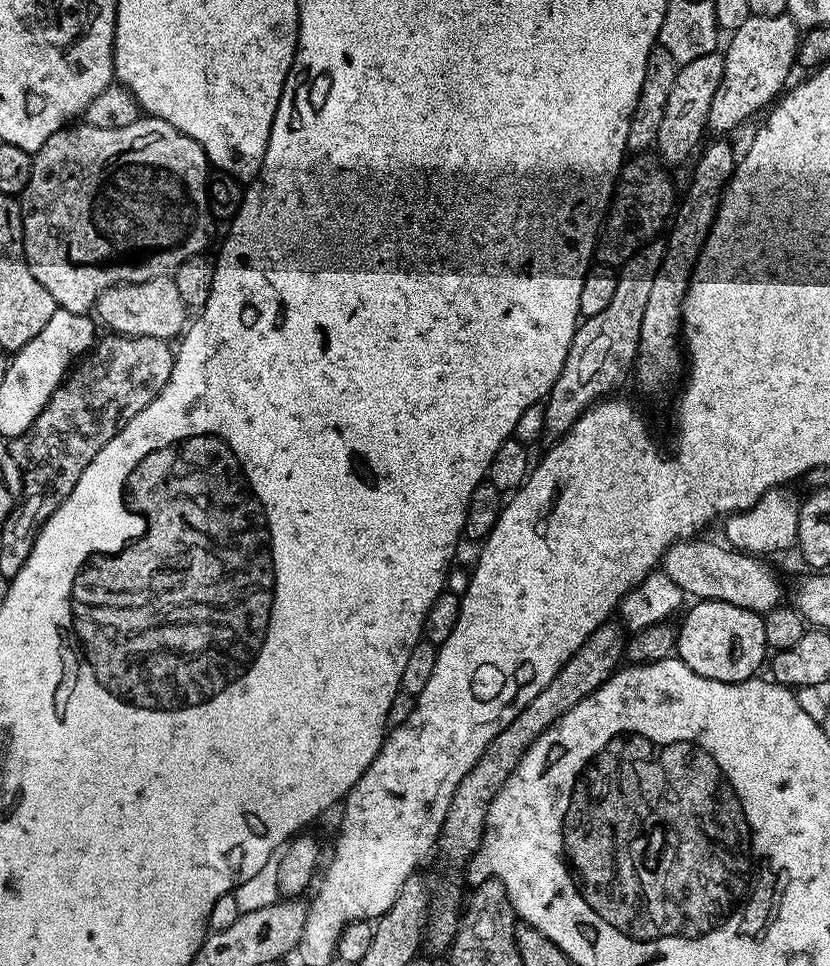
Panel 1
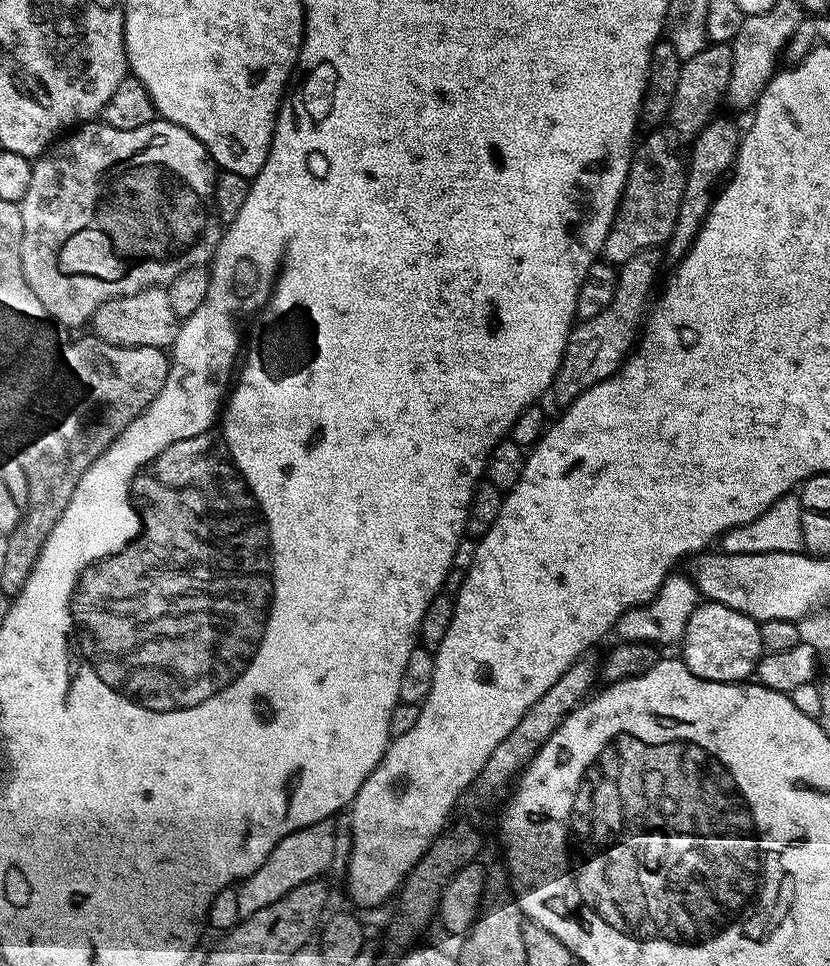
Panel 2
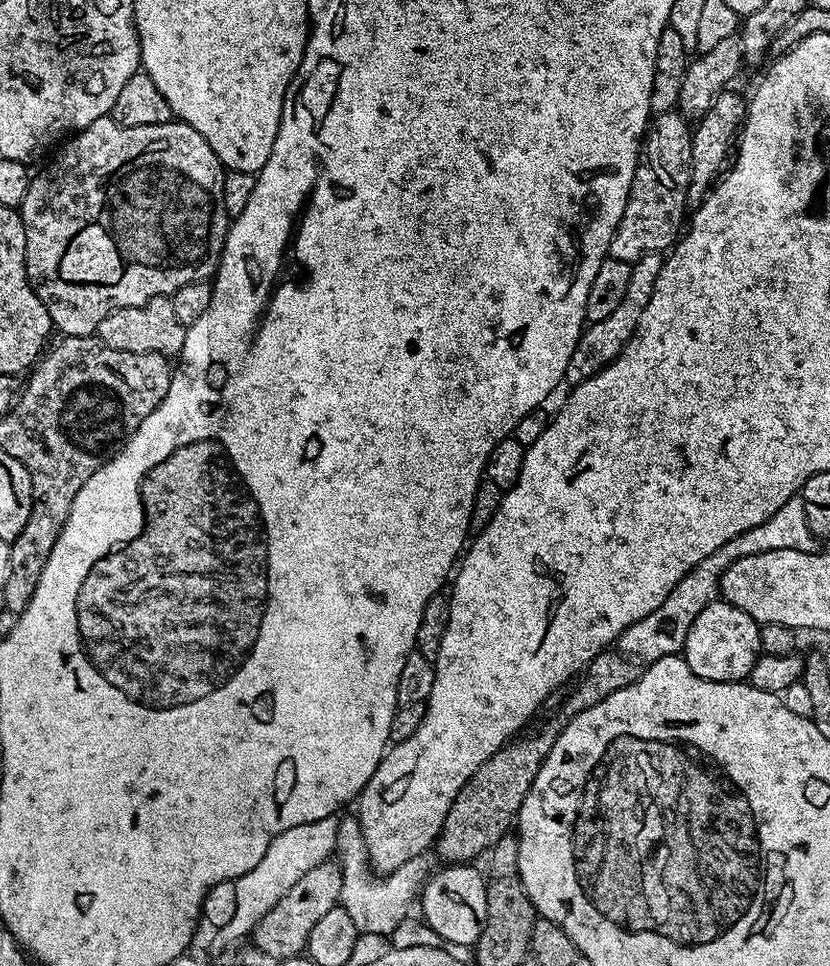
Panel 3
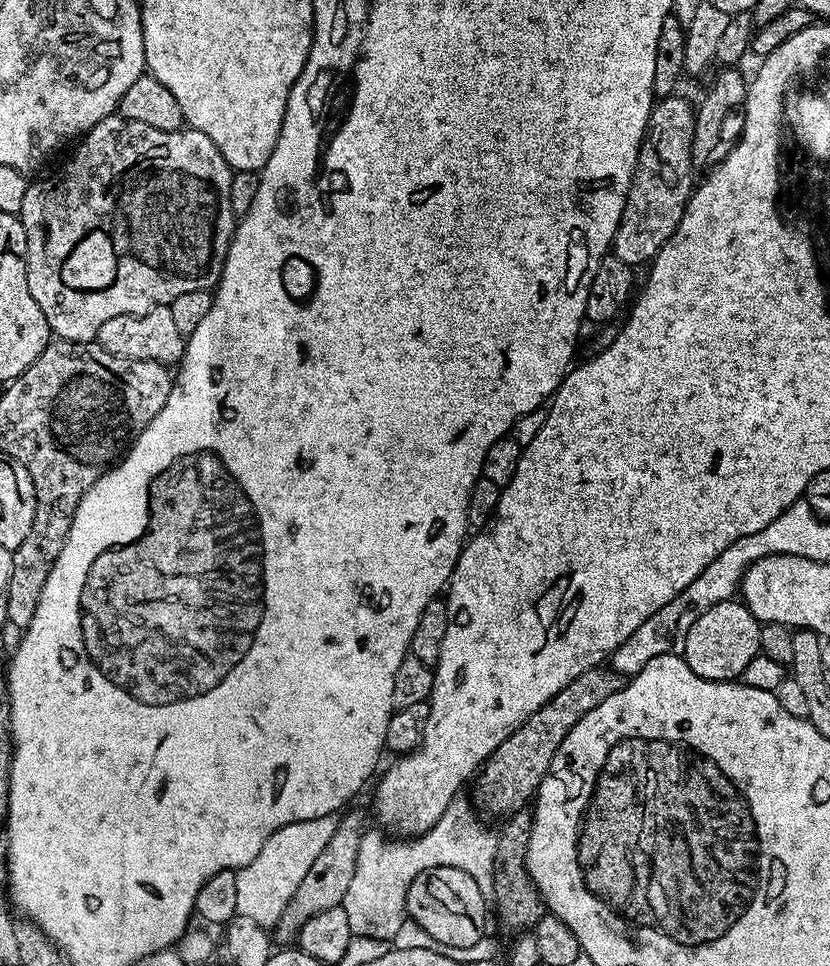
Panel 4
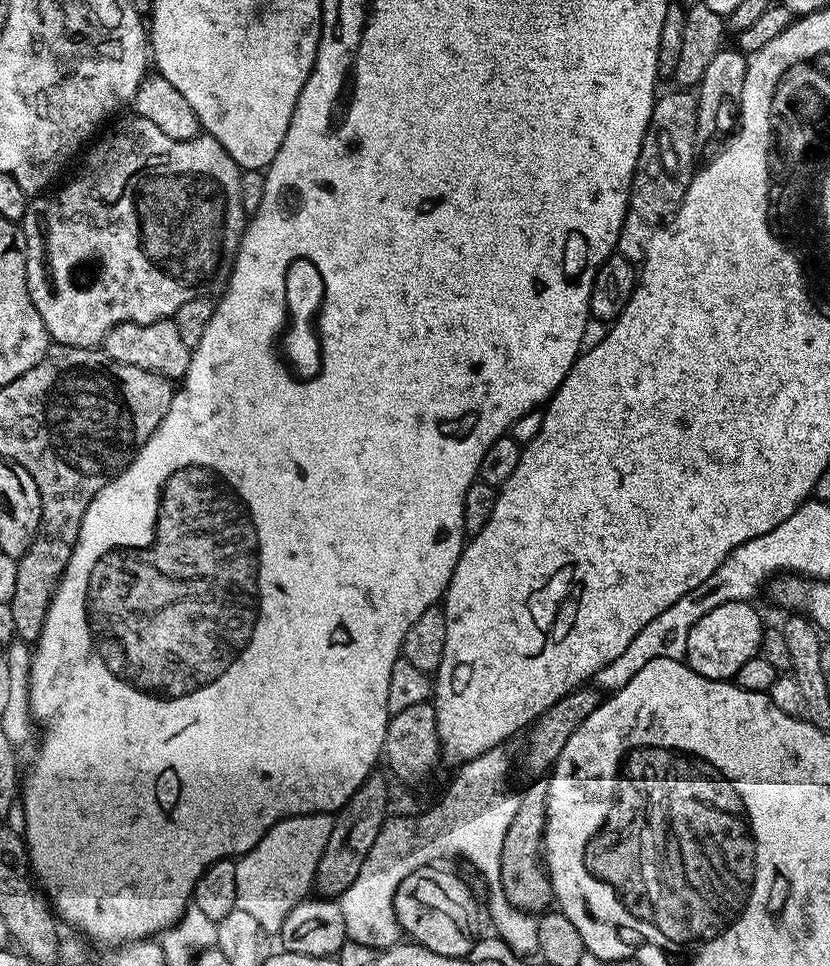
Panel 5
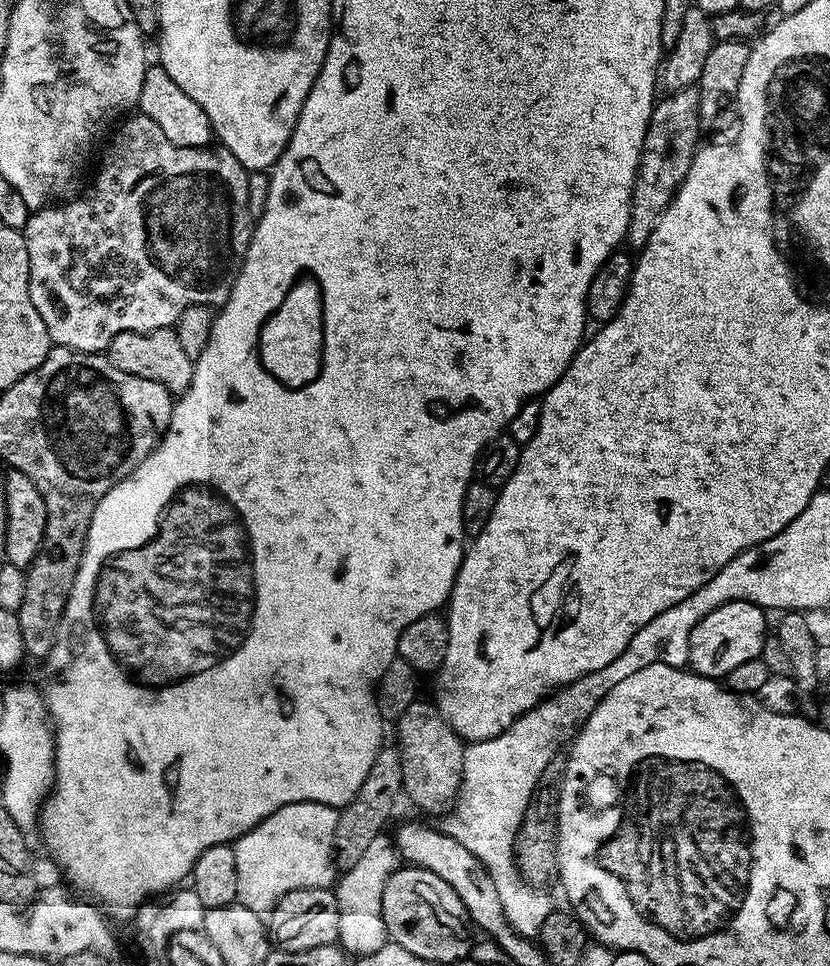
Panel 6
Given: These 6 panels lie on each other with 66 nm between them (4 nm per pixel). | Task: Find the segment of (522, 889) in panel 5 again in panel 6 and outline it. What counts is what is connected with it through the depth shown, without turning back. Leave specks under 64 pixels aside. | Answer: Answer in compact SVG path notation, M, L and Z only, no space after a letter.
M558 754L546 762L546 770L542 770L540 781L536 787L532 801L522 818L522 826L516 835L516 865L523 876L525 884L533 886L555 885L560 879L560 863L558 862L558 802L560 801L560 780L566 770L567 755Z

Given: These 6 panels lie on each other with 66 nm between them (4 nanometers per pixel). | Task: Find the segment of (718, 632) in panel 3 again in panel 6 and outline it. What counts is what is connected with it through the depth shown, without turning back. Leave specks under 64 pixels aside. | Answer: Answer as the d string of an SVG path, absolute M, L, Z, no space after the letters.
M745 600L726 602L726 606L718 606L718 610L706 614L690 634L688 664L691 671L697 676L727 678L730 670L736 669L740 663L757 659L766 639L764 631L770 628L764 616L765 609Z

